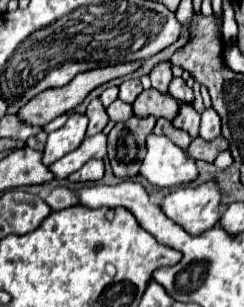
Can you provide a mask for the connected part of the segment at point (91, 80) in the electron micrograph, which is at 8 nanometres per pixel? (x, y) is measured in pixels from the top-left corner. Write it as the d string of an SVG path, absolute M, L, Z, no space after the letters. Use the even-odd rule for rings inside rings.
M127 62L127 64L117 64L117 66L105 66L97 70L87 70L85 74L77 74L69 86L63 88L53 88L53 90L43 90L37 98L31 98L19 112L17 116L27 122L27 124L37 124L45 126L53 118L65 112L73 112L73 108L83 102L83 98L97 86L107 84L113 78L131 74L137 70L141 62Z

